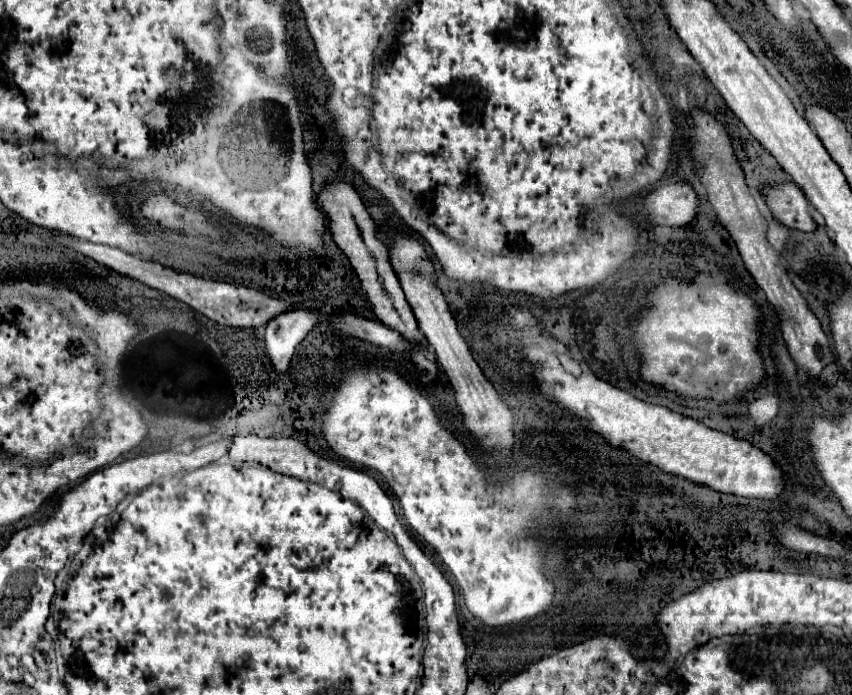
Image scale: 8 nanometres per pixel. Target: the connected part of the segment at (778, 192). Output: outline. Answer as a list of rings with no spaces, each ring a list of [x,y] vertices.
[[[780,184],[774,188],[766,188],[764,196],[774,218],[780,220],[784,226],[802,232],[814,232],[818,228],[808,210],[808,200],[796,184]]]

